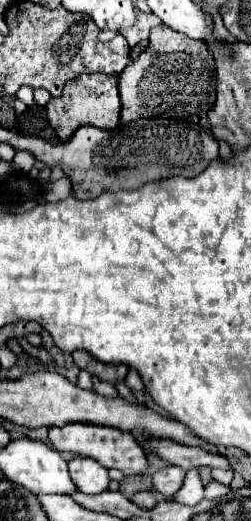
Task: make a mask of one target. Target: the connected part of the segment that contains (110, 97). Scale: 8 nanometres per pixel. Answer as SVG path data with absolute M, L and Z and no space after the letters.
M105 74L77 76L75 80L65 84L63 94L59 98L51 98L47 104L49 124L55 128L57 136L63 142L67 142L71 138L71 134L83 124L91 124L101 130L113 130L119 124L119 114L121 114L121 102L119 102L117 78L105 76Z

